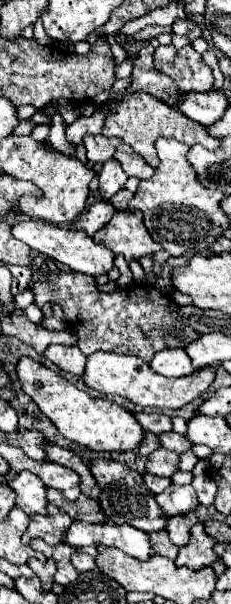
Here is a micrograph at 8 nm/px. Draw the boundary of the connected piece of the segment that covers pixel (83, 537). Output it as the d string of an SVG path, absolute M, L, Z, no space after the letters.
M73 521L65 531L63 541L71 547L117 547L127 555L147 561L153 555L147 533L131 525L111 525L111 523L85 523Z

